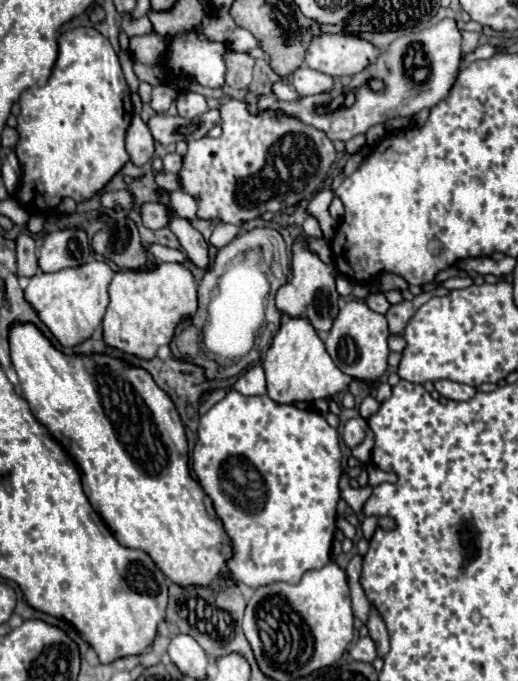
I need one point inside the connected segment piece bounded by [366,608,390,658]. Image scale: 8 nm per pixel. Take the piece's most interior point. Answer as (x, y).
(378, 633)

